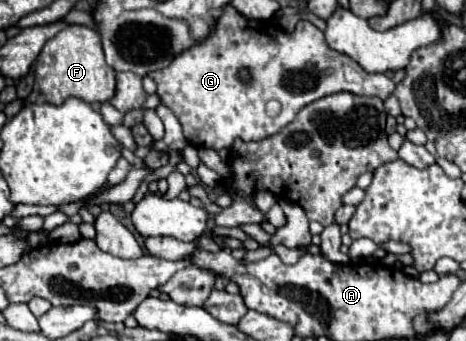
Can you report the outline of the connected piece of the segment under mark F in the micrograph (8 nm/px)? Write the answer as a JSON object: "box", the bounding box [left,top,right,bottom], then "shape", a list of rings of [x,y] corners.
{"box":[33,25,115,105],"shape":[[[67,25],[51,37],[37,57],[33,69],[35,85],[47,103],[61,105],[69,97],[83,99],[85,103],[105,103],[115,95],[115,71],[105,63],[101,37],[95,29],[83,25]]]}

